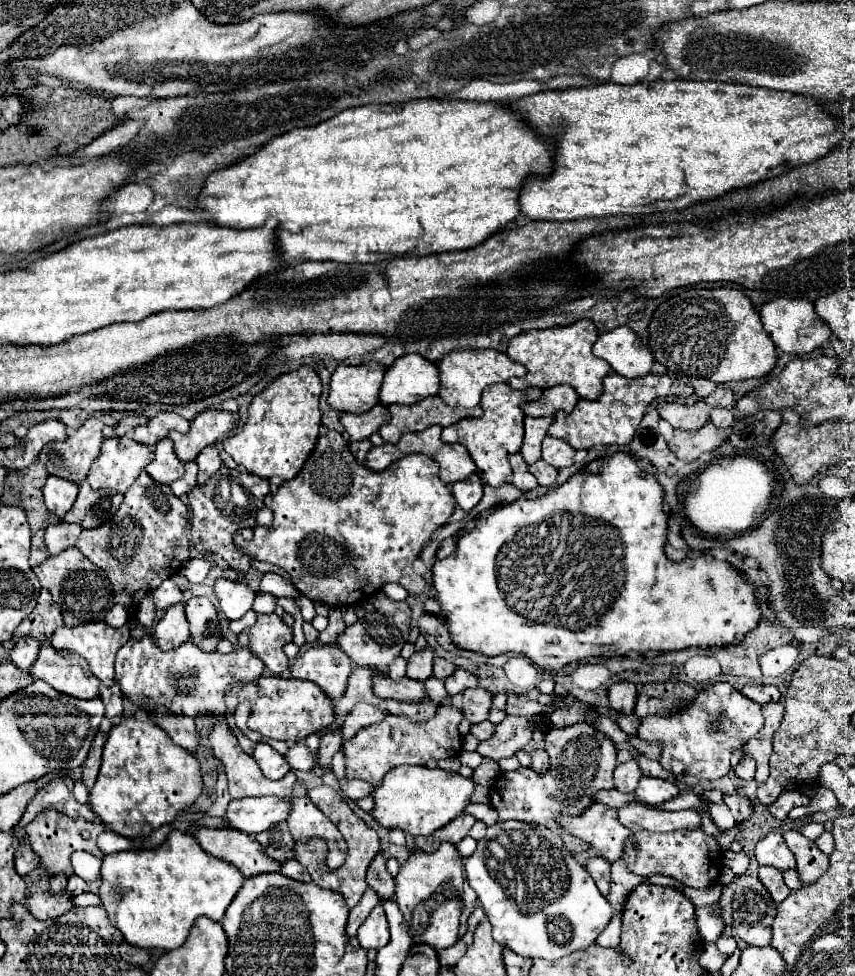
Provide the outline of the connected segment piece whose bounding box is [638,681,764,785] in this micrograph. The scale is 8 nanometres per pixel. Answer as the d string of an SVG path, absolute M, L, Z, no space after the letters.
M712 683L706 689L702 689L682 711L676 711L674 715L650 715L640 719L638 727L638 737L646 743L658 743L662 753L660 753L660 763L664 769L672 771L680 783L686 785L696 785L696 783L706 783L706 781L718 781L730 771L730 757L732 753L744 745L750 737L754 737L764 725L764 717L760 711L760 705L754 703L752 699L746 699L740 695L738 689L734 689L730 683Z

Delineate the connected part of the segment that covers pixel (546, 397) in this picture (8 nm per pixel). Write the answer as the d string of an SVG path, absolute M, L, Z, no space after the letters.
M560 385L560 387L548 387L544 389L544 395L534 401L534 403L524 403L522 411L530 417L544 417L544 415L554 415L556 411L564 409L570 413L574 405L578 403L578 393L570 385Z

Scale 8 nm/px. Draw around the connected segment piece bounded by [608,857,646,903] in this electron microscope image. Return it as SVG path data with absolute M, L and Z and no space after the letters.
M622 857L618 861L612 863L612 887L608 893L608 899L612 903L620 903L624 899L624 895L628 895L634 887L638 887L640 883L644 883L646 879L642 877L634 877L630 871L626 871L626 865L622 861Z

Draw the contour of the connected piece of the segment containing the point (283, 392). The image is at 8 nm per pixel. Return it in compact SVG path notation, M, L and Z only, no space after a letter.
M300 365L296 371L276 377L248 407L248 421L240 433L224 439L224 451L248 473L270 479L278 475L288 481L298 475L320 433L320 377Z

